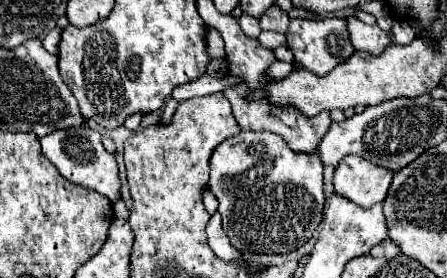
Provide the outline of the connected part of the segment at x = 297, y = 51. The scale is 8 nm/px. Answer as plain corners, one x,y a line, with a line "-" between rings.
296,18
290,22
286,32
286,44
294,54
294,62
316,76
326,76
334,66
346,62
354,54
350,42
348,20
346,18
324,18
324,20
304,20

